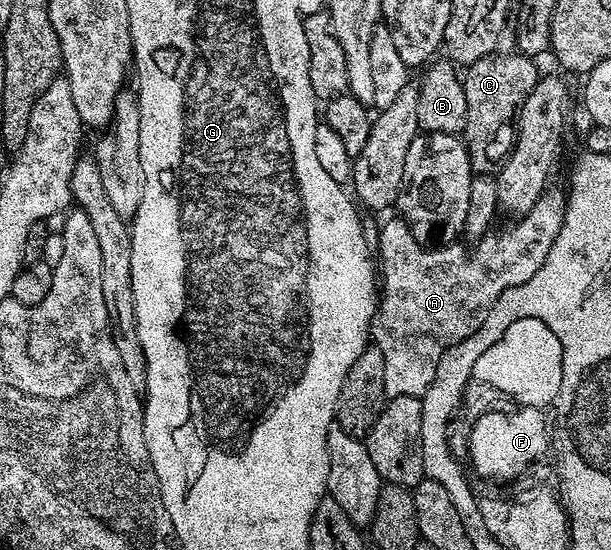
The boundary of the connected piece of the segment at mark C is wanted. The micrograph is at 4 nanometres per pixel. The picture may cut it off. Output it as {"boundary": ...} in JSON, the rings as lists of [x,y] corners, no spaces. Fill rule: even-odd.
{"boundary":[[[494,53],[464,68],[463,82],[467,93],[467,125],[463,132],[465,147],[474,172],[493,175],[513,149],[515,120],[523,101],[535,89],[539,70],[532,58],[520,53]]]}

